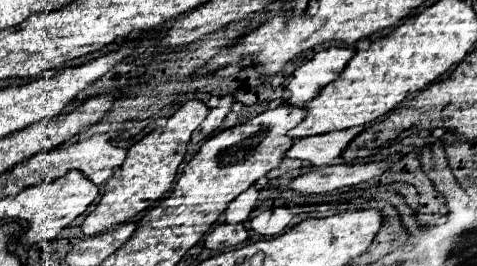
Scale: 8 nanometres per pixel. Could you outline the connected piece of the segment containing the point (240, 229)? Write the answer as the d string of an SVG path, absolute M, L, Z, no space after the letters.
M218 224L204 240L206 248L212 250L224 250L224 248L234 248L242 244L248 238L248 232L244 224Z

